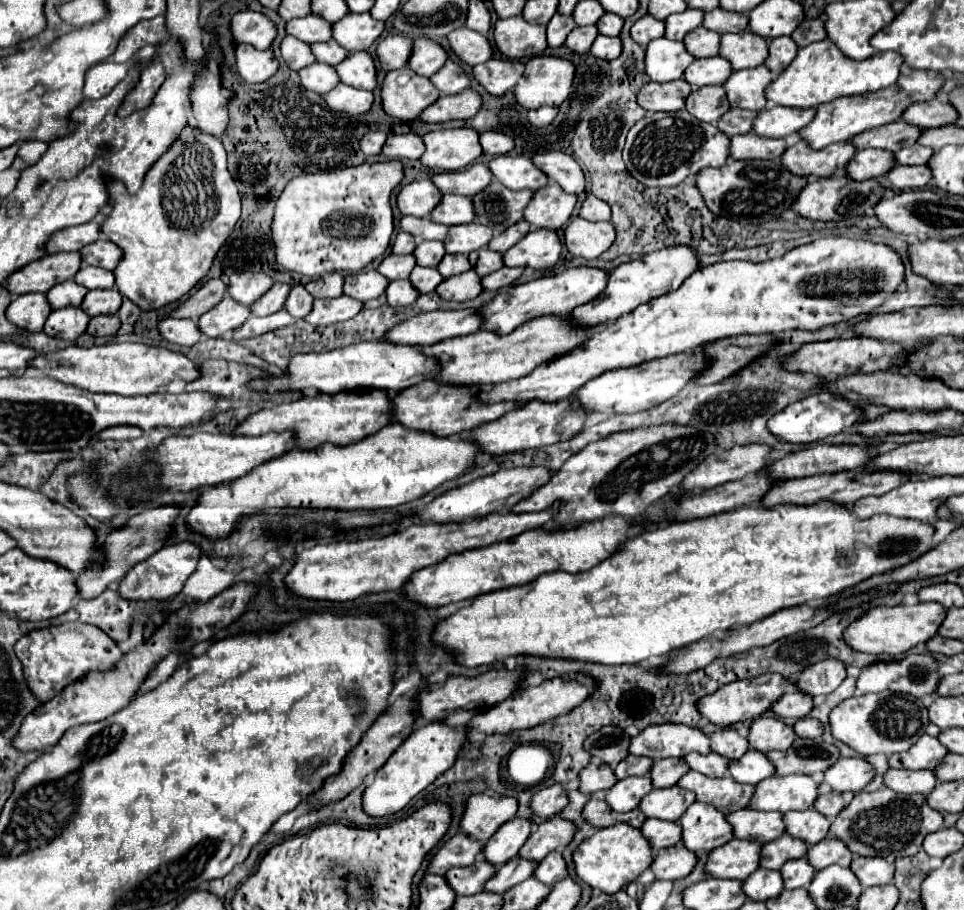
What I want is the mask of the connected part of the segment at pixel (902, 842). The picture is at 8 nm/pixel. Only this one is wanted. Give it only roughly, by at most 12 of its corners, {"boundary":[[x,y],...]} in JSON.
{"boundary":[[859,792],[829,836],[857,856],[915,856],[943,828],[923,794]]}

